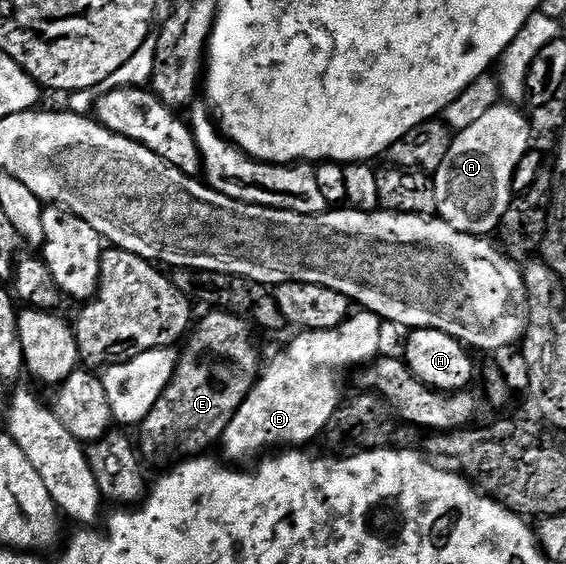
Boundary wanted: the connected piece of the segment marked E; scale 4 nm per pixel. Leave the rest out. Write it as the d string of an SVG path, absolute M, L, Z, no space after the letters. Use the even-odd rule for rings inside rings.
M209 310L195 324L194 331L197 335L191 336L192 351L179 356L176 372L172 374L172 380L166 385L166 389L158 397L154 409L150 409L148 416L138 425L140 439L138 435L138 451L145 460L148 459L168 459L184 443L184 455L196 457L207 447L212 447L221 442L224 438L226 425L238 413L242 401L248 397L252 387L262 370L260 363L260 351L256 348L256 343L252 340L253 328L248 320L232 314L230 311Z

